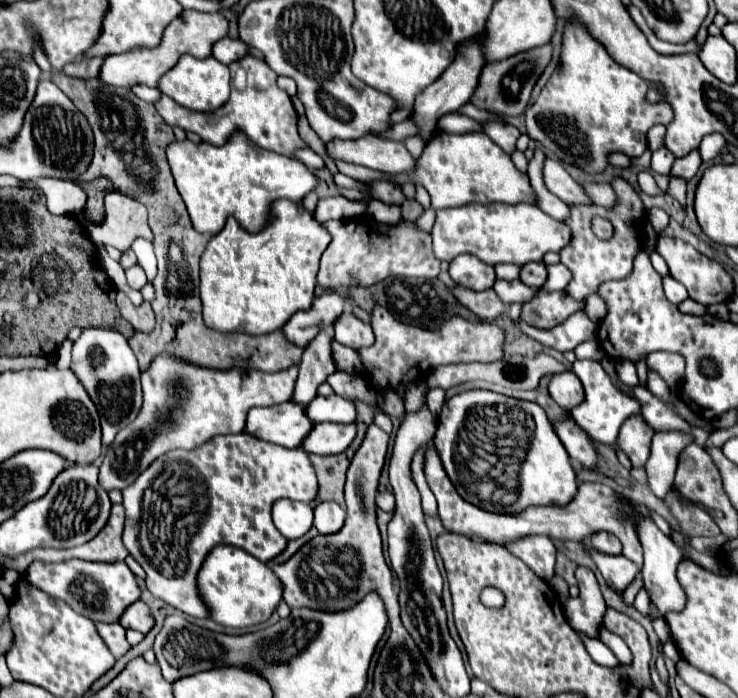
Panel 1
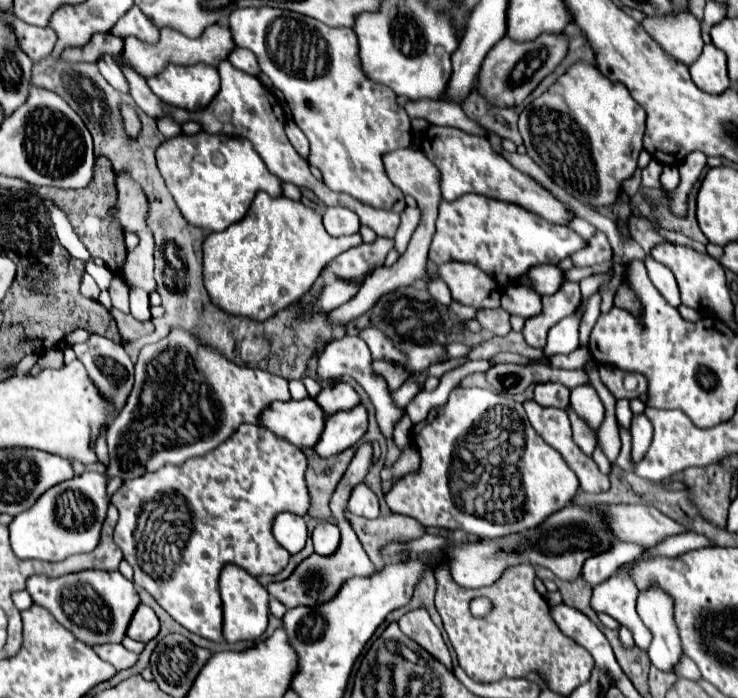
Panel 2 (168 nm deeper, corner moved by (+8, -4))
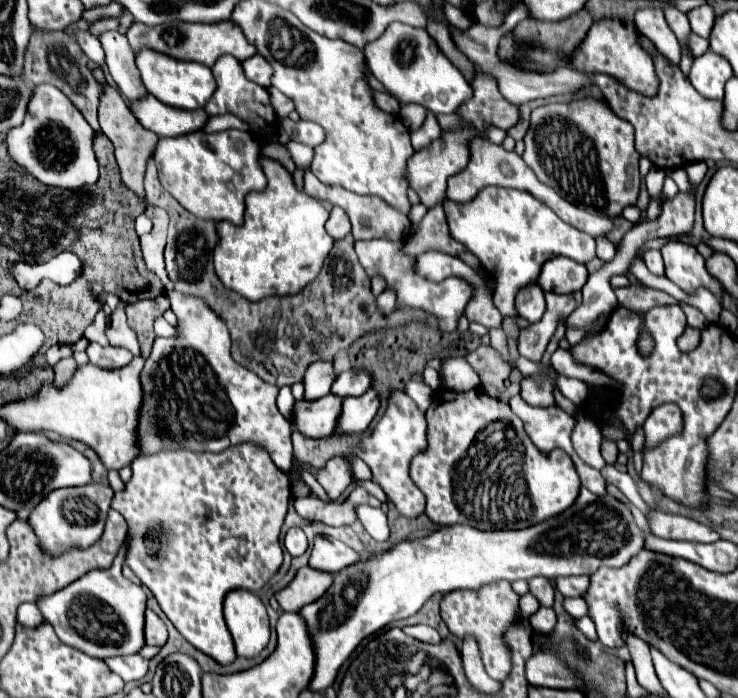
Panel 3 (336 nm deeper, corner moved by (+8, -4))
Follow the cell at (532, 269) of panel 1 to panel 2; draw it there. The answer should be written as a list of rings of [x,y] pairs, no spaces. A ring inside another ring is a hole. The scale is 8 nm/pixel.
[[[543,264],[531,268],[527,276],[523,278],[523,284],[535,288],[541,296],[543,294],[555,294],[565,284],[565,272],[555,264]]]

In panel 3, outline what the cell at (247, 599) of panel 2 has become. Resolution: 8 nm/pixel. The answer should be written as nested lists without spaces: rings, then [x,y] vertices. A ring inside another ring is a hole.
[[[231,590],[225,596],[225,622],[227,622],[227,628],[233,636],[237,656],[251,658],[251,656],[257,656],[267,646],[267,642],[269,642],[269,618],[267,618],[267,610],[265,610],[261,598],[255,592]]]

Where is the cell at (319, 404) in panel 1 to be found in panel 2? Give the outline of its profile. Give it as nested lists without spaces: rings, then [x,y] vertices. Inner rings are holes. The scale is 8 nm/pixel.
[[[333,382],[331,386],[325,386],[315,400],[323,406],[325,414],[331,414],[359,404],[359,394],[353,390],[353,386],[345,382]]]

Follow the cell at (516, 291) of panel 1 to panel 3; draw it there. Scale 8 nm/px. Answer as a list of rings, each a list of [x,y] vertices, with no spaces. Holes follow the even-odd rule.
[[[529,284],[521,288],[515,296],[515,308],[517,314],[527,322],[539,322],[545,312],[545,294],[539,284]]]

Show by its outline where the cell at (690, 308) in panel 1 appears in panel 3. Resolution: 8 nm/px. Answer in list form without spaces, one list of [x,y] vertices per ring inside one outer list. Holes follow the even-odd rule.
[[[687,326],[685,328],[685,332],[683,332],[683,336],[677,340],[677,344],[679,344],[679,348],[683,350],[683,352],[689,352],[689,350],[693,350],[697,344],[699,344],[699,330],[697,328],[691,328],[691,326]]]

